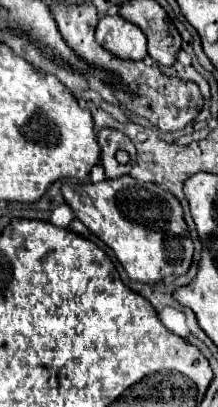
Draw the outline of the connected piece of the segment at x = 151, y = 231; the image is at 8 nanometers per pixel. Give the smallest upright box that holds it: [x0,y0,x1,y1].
[62,176,194,284]

